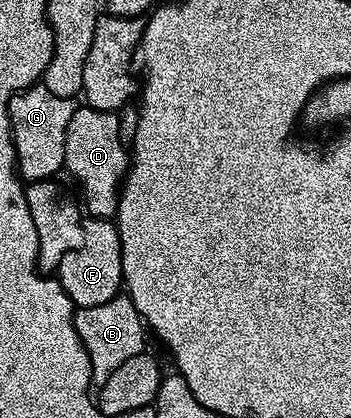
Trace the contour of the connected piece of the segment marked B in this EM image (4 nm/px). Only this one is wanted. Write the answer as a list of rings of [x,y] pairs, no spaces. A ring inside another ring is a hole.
[[[125,292],[115,294],[113,300],[105,300],[105,304],[93,304],[93,308],[76,309],[75,327],[77,336],[89,356],[91,381],[97,384],[102,384],[107,377],[113,376],[115,369],[125,364],[125,360],[133,360],[133,356],[144,353],[145,323]]]

